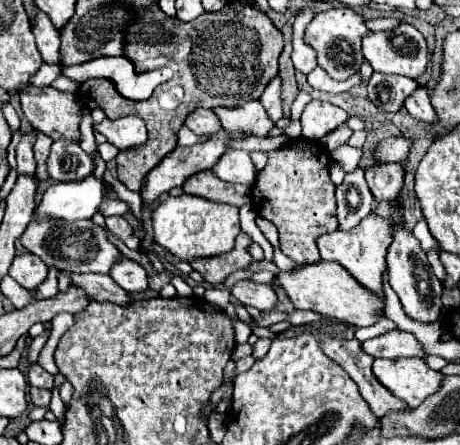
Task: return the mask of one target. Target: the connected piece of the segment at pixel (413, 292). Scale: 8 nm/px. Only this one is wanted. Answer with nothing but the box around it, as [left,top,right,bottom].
[386,219,444,323]

